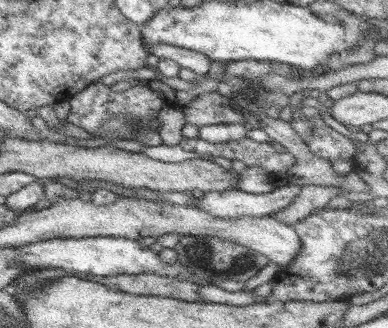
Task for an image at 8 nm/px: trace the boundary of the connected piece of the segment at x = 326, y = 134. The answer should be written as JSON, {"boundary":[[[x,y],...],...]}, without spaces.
{"boundary":[[[320,116],[311,121],[313,127],[305,137],[305,144],[314,157],[326,161],[342,159],[352,163],[355,143],[326,126]]]}

